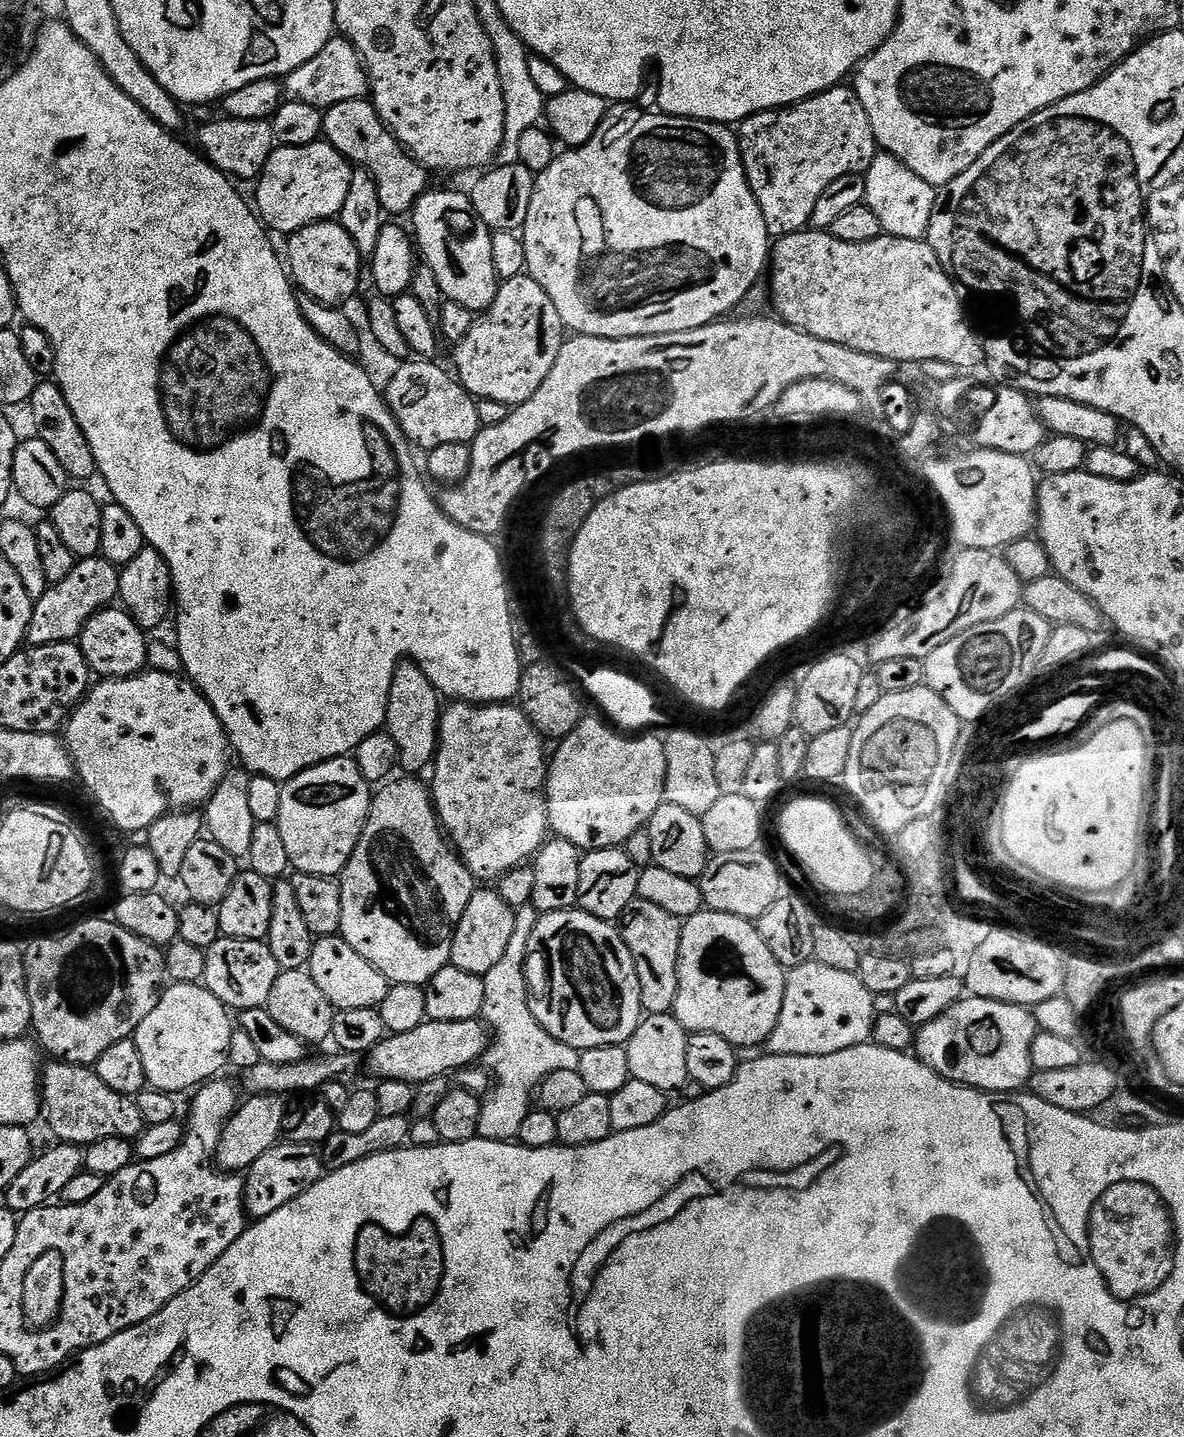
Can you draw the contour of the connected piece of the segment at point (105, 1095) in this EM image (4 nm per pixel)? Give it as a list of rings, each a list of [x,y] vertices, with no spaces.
[[[48,1062],[42,1068],[42,1116],[52,1127],[57,1141],[89,1146],[106,1138],[135,1141],[146,1125],[135,1099],[110,1090],[91,1067]]]

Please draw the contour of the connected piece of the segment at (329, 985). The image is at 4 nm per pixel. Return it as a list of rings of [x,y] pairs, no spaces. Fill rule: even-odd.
[[[339,934],[321,936],[313,943],[306,971],[314,978],[318,990],[322,990],[322,994],[326,994],[326,998],[330,998],[333,1008],[337,1010],[379,1008],[390,987],[390,981],[381,972],[374,970],[374,966],[370,966],[370,962],[366,962],[366,958],[362,958],[362,954],[358,954],[358,950],[353,950],[350,942],[346,942],[344,937]]]

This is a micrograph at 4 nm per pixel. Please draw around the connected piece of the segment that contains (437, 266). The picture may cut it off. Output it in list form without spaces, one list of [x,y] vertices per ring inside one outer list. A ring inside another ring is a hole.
[[[429,190],[416,199],[410,213],[414,244],[423,263],[434,270],[444,300],[458,302],[473,314],[479,314],[492,305],[501,286],[494,270],[492,232],[477,220],[471,199],[460,192]]]

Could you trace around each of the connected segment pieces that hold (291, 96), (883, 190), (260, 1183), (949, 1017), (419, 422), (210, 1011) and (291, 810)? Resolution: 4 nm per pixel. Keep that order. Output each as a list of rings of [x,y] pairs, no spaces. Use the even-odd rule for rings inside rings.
[[[336,34],[326,42],[326,46],[322,46],[322,50],[318,50],[318,54],[314,54],[314,58],[310,58],[310,62],[306,62],[306,66],[298,66],[298,70],[286,77],[282,92],[289,101],[327,110],[338,106],[338,102],[365,99],[370,92],[368,72],[356,47]]]
[[[878,154],[870,162],[867,172],[863,173],[866,182],[864,204],[878,218],[883,235],[894,238],[923,240],[927,237],[932,213],[936,211],[937,189],[930,182],[918,178],[898,158],[887,154]]]
[[[281,1142],[275,1144],[254,1166],[248,1169],[244,1184],[244,1210],[253,1221],[274,1214],[274,1210],[282,1210],[286,1202],[294,1202],[298,1194],[302,1194],[314,1182],[318,1182],[326,1174],[326,1165],[321,1149],[315,1144],[291,1144]]]
[[[969,995],[921,1027],[915,1055],[942,1078],[983,1092],[1019,1092],[1034,1071],[1030,1046],[1037,1034],[1036,1017],[1023,1004],[1007,1004]]]
[[[409,359],[401,363],[386,391],[388,409],[404,431],[405,438],[421,450],[442,446],[446,442],[471,445],[481,430],[477,401],[449,369],[447,372],[438,365],[431,360]]]
[[[169,983],[167,987],[160,993],[154,1010],[150,1010],[150,1014],[146,1014],[146,1018],[142,1018],[142,1022],[136,1027],[134,1039],[138,1046],[138,1054],[142,1054],[142,1066],[146,1069],[146,1078],[149,1085],[155,1091],[163,1093],[171,1093],[174,1091],[187,1090],[191,1087],[196,1089],[208,1083],[209,1080],[219,1077],[223,1068],[228,1064],[228,1051],[230,1050],[230,1038],[234,1031],[233,1013],[218,998],[214,998],[214,994],[210,994],[210,990],[204,987],[203,983],[198,984],[174,984]]]
[[[339,756],[308,768],[293,780],[283,781],[282,806],[275,824],[282,834],[290,865],[296,872],[339,877],[368,821],[373,785],[358,770],[352,756]]]

